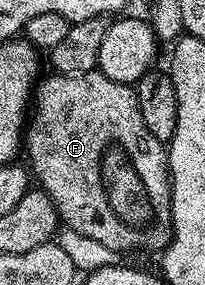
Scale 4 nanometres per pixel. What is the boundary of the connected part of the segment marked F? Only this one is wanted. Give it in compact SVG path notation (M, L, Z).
M99 69L77 75L52 73L49 76L44 84L41 82L35 88L34 110L22 135L22 147L26 155L28 151L27 162L30 164L31 174L35 178L36 175L40 178L39 186L54 201L56 212L60 214L61 224L73 227L78 233L106 245L106 249L127 253L127 251L140 251L145 247L148 251L156 251L155 253L163 252L172 239L172 184L168 178L168 152L165 144L160 143L158 137L150 133L150 129L146 129L146 124L142 121L142 113L138 109L135 90L129 84L110 81L110 77L103 75Z

